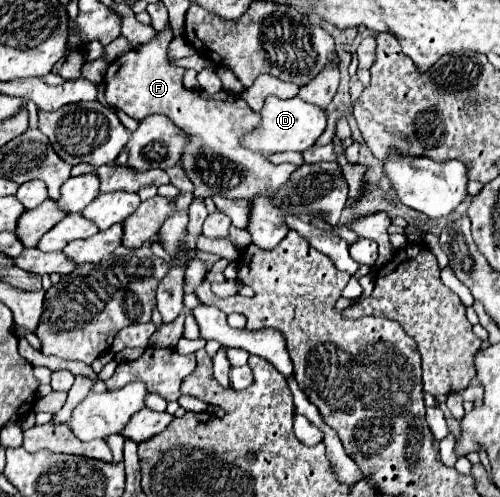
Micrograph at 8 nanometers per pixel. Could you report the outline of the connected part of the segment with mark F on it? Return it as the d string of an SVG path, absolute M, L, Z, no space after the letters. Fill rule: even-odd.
M170 25L167 26L149 44L129 50L109 64L105 74L107 102L135 120L143 120L149 114L165 114L179 128L191 134L191 142L185 148L181 166L195 184L193 196L207 198L221 194L225 198L251 200L259 194L265 194L273 198L287 178L291 178L295 166L271 164L263 152L251 152L249 148L243 148L243 136L259 126L259 112L251 112L239 94L207 94L183 88L181 76L185 74L185 68L171 66L167 59L168 45L174 37L170 28Z

